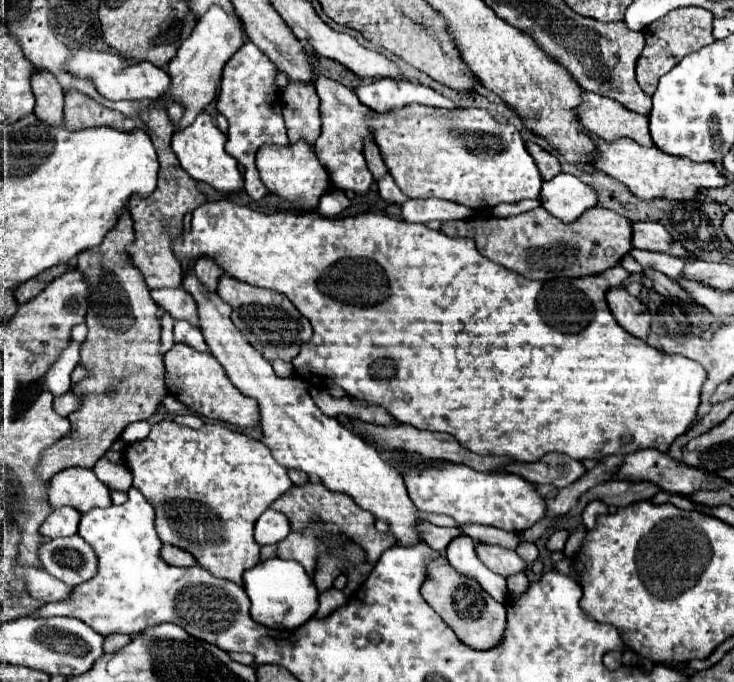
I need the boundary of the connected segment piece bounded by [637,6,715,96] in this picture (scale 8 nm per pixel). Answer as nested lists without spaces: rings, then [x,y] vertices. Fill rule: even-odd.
[[[687,6],[687,8],[677,8],[665,14],[663,18],[651,22],[647,28],[643,28],[645,36],[645,48],[637,60],[637,82],[641,90],[647,96],[653,96],[657,90],[657,82],[663,74],[667,74],[673,66],[677,66],[687,54],[693,54],[701,50],[703,46],[709,46],[715,38],[711,34],[713,30],[713,14],[703,8]]]

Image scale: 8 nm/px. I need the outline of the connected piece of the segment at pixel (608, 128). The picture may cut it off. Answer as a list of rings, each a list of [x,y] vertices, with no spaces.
[[[585,92],[583,102],[585,104],[577,108],[577,114],[589,132],[597,134],[607,142],[631,138],[641,146],[655,146],[649,134],[647,116],[629,112],[619,102],[593,92]]]

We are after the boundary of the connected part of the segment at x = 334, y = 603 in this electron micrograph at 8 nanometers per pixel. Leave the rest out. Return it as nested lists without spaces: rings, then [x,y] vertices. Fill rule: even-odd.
[[[329,588],[325,592],[321,592],[319,596],[319,610],[315,614],[315,618],[325,618],[329,616],[335,608],[347,604],[347,596],[341,592],[341,590],[335,590],[335,588]]]

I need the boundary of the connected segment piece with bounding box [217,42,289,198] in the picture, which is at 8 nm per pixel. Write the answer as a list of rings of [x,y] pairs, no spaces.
[[[243,44],[233,58],[227,62],[223,76],[221,76],[221,88],[217,98],[217,110],[227,118],[229,130],[227,130],[227,144],[225,150],[245,166],[245,188],[251,198],[263,198],[269,194],[269,190],[263,186],[259,172],[255,168],[255,154],[263,144],[275,144],[286,146],[289,144],[283,114],[281,114],[281,100],[275,94],[275,76],[277,70],[273,62],[253,44]]]

